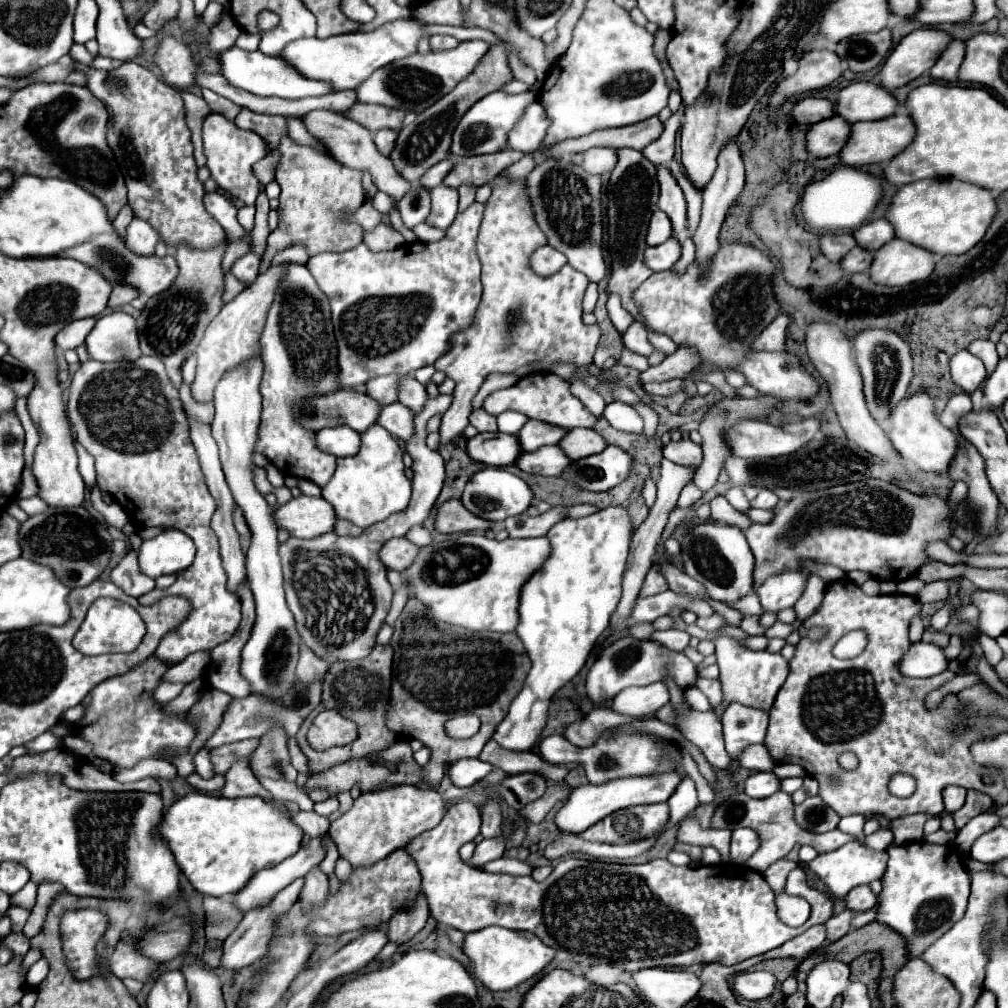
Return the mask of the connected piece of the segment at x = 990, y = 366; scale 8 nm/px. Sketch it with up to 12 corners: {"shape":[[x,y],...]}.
{"shape":[[975,340],[969,352],[977,356],[987,374],[999,362],[999,354],[991,340]]}

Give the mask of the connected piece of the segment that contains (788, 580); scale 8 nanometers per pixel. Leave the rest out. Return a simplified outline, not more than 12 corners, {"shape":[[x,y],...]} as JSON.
{"shape":[[773,574],[755,592],[763,610],[795,606],[809,574]]}

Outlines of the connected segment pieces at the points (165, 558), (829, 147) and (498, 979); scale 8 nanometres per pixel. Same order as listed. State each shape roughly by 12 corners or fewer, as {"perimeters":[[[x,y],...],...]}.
{"perimeters":[[[179,530],[143,540],[139,568],[149,578],[193,564],[195,544]],[[839,116],[807,132],[807,152],[815,158],[837,154],[849,136]],[[489,926],[463,954],[489,990],[511,990],[555,956],[531,932]]]}

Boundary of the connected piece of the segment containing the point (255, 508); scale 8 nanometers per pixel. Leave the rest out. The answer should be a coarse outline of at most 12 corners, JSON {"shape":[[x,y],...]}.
{"shape":[[261,354],[223,374],[213,438],[253,534],[257,622],[241,654],[251,692],[287,694],[299,634],[273,510],[253,486]]}

